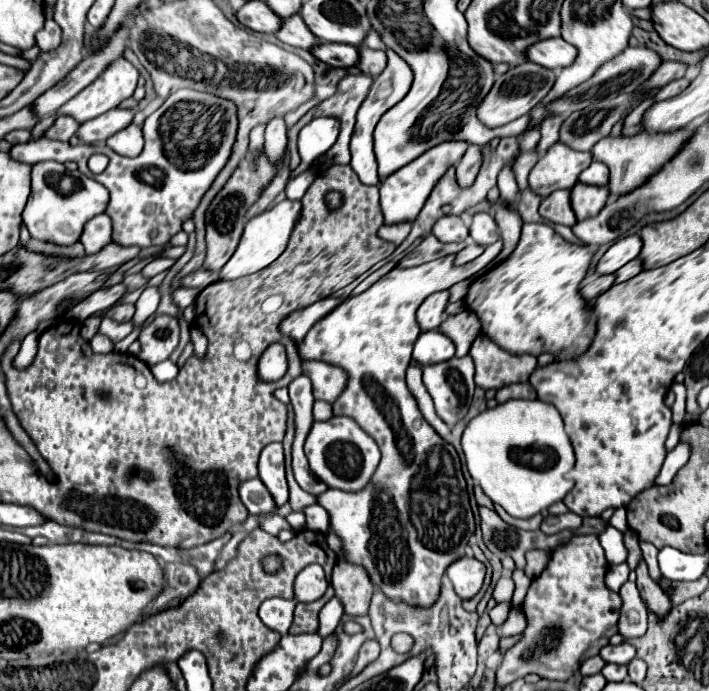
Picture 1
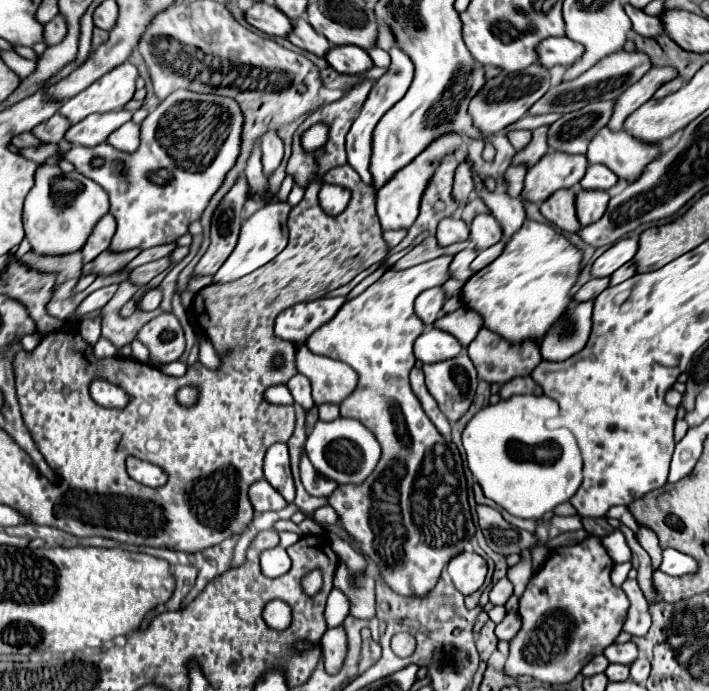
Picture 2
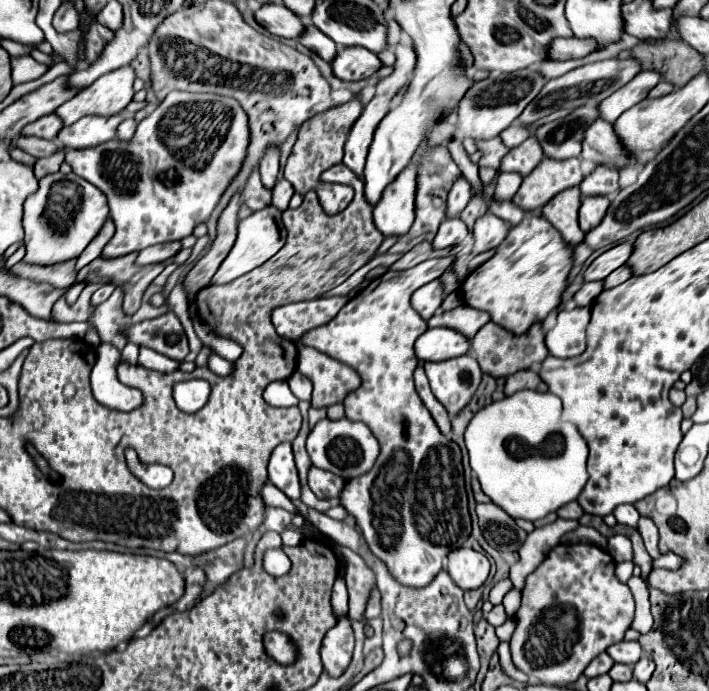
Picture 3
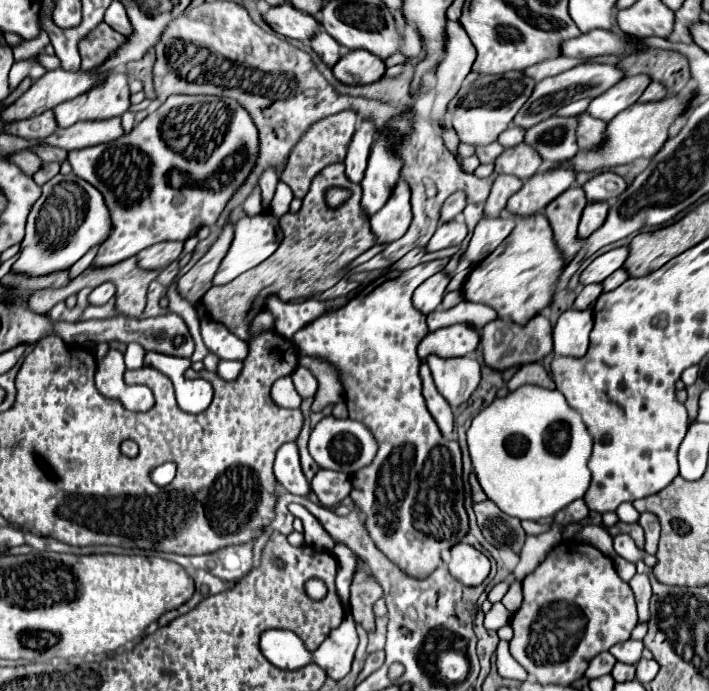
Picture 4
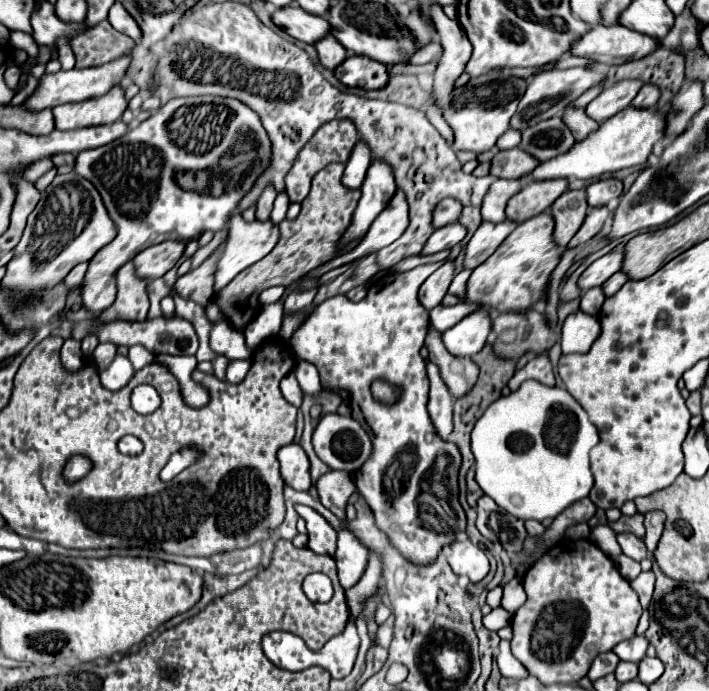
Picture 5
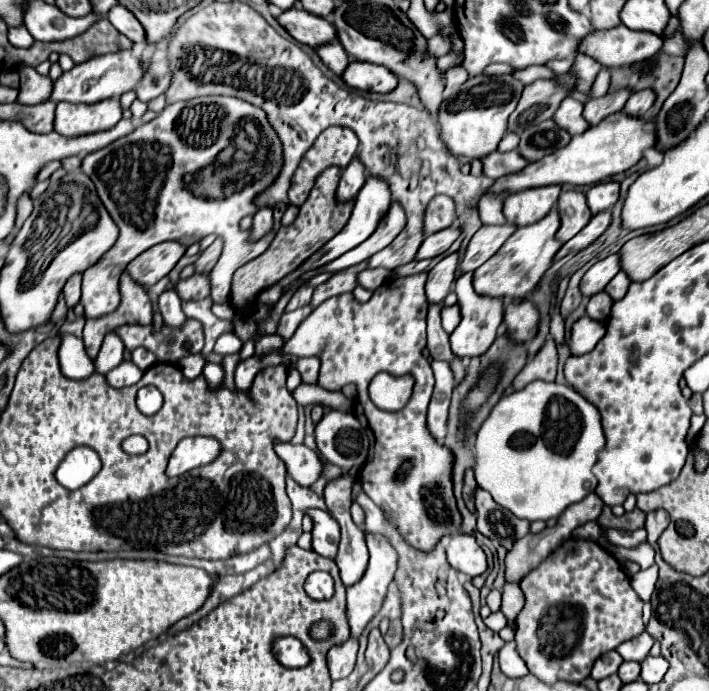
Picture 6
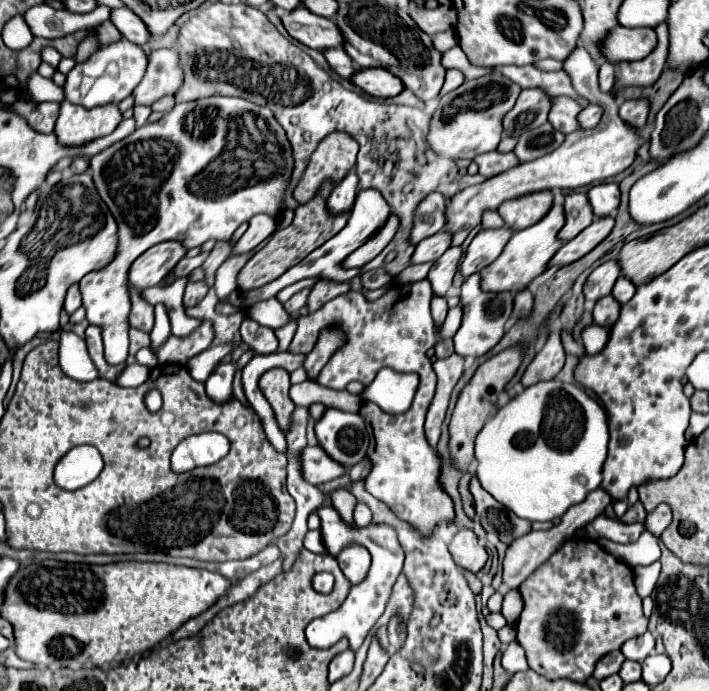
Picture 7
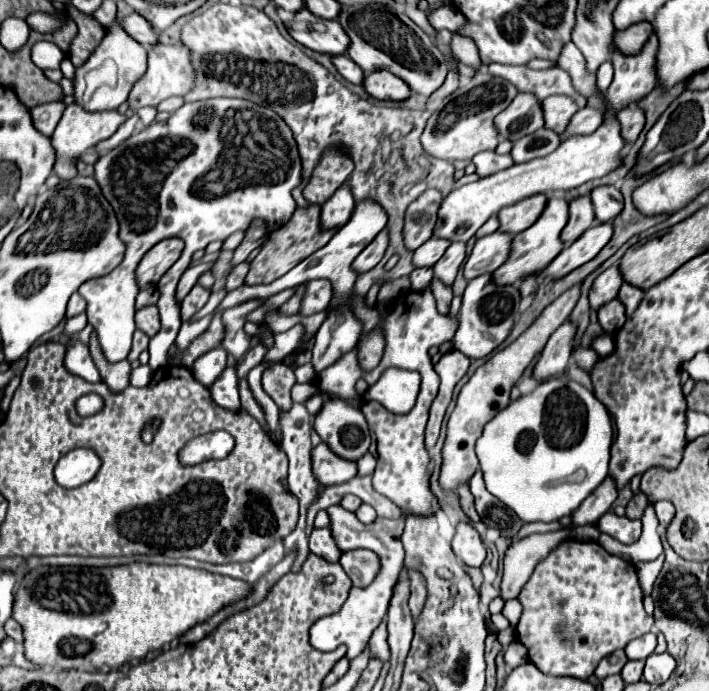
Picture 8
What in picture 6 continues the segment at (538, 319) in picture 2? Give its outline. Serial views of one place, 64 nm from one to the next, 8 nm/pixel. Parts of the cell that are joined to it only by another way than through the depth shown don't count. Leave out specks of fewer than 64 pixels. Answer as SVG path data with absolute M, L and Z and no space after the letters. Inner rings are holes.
M554 208L540 222L516 228L516 232L502 244L502 248L496 252L496 256L492 256L490 260L484 262L484 266L474 270L472 284L474 284L476 294L514 300L514 302L526 300L534 292L534 288L538 286L538 282L542 280L546 270L552 266L556 252L562 248L562 244L554 238L554 234L560 226L558 222L560 222L560 218Z

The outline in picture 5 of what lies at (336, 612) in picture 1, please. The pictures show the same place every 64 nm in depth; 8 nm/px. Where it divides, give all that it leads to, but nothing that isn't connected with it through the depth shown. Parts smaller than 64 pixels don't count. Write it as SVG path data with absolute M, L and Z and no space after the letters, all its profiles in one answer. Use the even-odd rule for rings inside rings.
M338 532L338 548L336 548L334 560L338 566L340 586L344 590L348 590L360 580L360 576L368 564L368 552L352 536L352 532Z

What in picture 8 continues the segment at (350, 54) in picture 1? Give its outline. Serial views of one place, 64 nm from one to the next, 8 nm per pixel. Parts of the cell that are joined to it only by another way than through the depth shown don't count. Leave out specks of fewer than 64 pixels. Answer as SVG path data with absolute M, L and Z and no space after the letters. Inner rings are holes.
M372 72L364 78L362 82L364 90L376 98L376 100L404 100L410 96L410 88L408 84L404 84L404 80L400 80L398 76L392 76L390 72Z

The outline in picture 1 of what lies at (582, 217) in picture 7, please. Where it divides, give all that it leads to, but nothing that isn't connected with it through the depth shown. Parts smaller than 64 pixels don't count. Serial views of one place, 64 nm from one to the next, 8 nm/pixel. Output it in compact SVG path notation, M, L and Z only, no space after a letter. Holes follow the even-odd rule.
M556 190L550 196L546 196L540 204L540 216L550 222L556 222L556 224L572 226L572 222L576 222L576 216L570 206L570 192Z

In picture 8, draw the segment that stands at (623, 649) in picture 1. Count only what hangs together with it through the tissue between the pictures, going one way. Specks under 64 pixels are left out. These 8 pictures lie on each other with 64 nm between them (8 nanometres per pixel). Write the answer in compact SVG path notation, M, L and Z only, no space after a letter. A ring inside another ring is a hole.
M648 632L648 634L628 642L624 652L626 652L628 660L646 660L654 652L654 648L656 648L656 634Z

